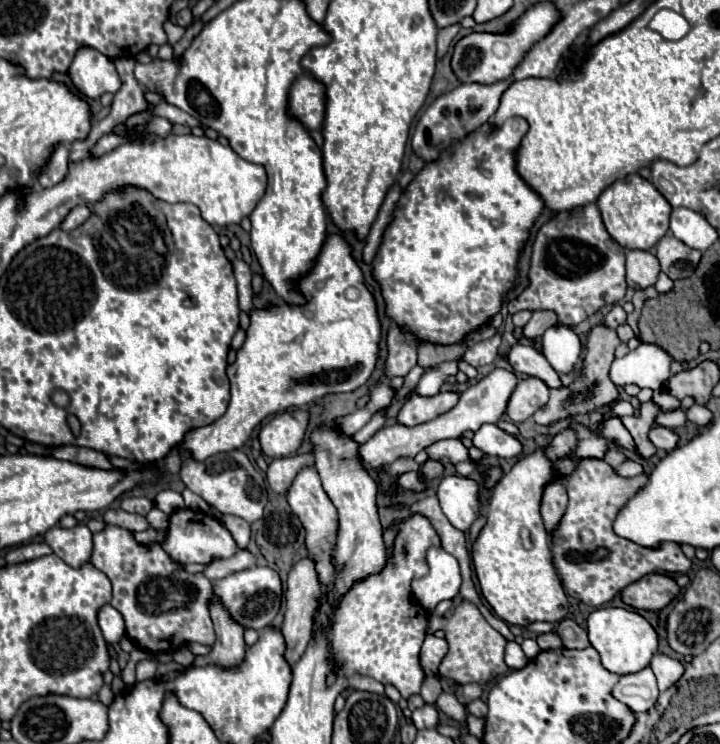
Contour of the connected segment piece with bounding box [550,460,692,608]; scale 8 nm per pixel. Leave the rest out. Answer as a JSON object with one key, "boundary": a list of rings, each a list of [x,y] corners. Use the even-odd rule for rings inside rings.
{"boundary":[[[582,460],[578,464],[574,476],[568,482],[568,508],[562,516],[556,532],[550,536],[554,566],[562,580],[562,586],[568,596],[582,600],[592,608],[600,608],[608,604],[622,588],[640,580],[646,574],[662,572],[662,574],[686,574],[690,570],[690,560],[682,554],[678,544],[662,544],[662,548],[648,550],[638,548],[638,544],[630,540],[622,540],[614,536],[612,522],[618,510],[646,484],[646,474],[634,478],[622,478],[614,474],[612,466],[604,460]],[[582,530],[590,530],[594,540],[584,544],[580,538]]]}

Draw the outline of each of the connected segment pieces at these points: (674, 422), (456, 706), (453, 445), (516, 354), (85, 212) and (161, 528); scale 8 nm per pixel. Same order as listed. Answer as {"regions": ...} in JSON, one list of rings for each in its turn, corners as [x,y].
{"regions":[[[[658,414],[654,418],[654,424],[666,426],[666,428],[678,428],[682,426],[682,414]]],[[[440,694],[438,696],[438,700],[436,700],[436,706],[438,706],[438,710],[442,710],[442,712],[446,712],[448,716],[452,716],[454,720],[458,720],[458,722],[464,722],[462,718],[464,718],[464,706],[456,700],[456,696],[454,694]]],[[[440,440],[438,444],[432,444],[430,448],[426,448],[426,452],[430,458],[434,458],[438,462],[458,464],[458,462],[470,460],[470,454],[460,440]]],[[[516,344],[508,352],[508,362],[516,372],[540,378],[548,388],[564,388],[560,376],[554,372],[554,368],[550,368],[546,358],[536,348]]],[[[78,204],[76,208],[72,208],[70,210],[70,214],[66,216],[66,220],[62,222],[62,230],[66,230],[66,232],[70,232],[70,230],[74,230],[74,228],[78,228],[80,224],[84,224],[88,218],[90,218],[90,208],[86,206],[86,204]]],[[[156,506],[146,514],[146,520],[150,522],[150,526],[158,532],[166,532],[168,530],[168,514],[164,514],[162,510],[158,510]]]]}

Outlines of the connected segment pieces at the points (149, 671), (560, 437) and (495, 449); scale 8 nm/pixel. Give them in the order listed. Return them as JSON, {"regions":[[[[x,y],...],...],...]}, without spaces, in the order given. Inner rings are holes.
{"regions":[[[[146,658],[146,660],[138,662],[138,666],[136,666],[136,678],[138,678],[138,680],[154,678],[154,676],[156,676],[156,666],[158,666],[156,658]]],[[[564,430],[564,432],[556,434],[554,440],[552,440],[552,444],[548,444],[548,448],[546,448],[548,450],[548,456],[550,458],[556,458],[556,456],[568,454],[574,448],[576,440],[578,440],[578,436],[572,430]]],[[[484,424],[474,434],[474,446],[486,452],[488,456],[498,456],[498,458],[514,458],[522,452],[520,440],[500,430],[496,424]]]]}

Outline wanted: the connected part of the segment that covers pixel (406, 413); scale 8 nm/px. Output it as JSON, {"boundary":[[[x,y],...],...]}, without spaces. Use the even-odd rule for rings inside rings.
{"boundary":[[[440,392],[438,396],[430,396],[430,398],[412,396],[404,402],[402,410],[398,412],[398,424],[412,428],[430,422],[440,414],[448,412],[456,402],[458,402],[458,394],[454,392]]]}

